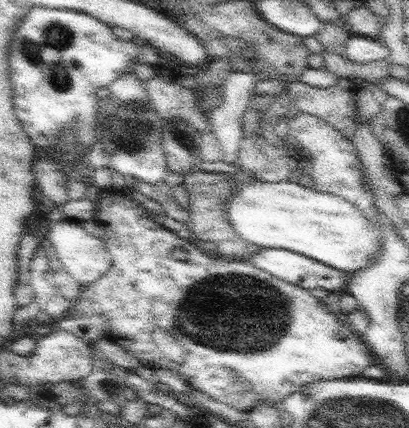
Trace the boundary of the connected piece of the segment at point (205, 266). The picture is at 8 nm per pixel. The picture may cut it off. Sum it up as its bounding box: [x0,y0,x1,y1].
[69,188,378,412]

